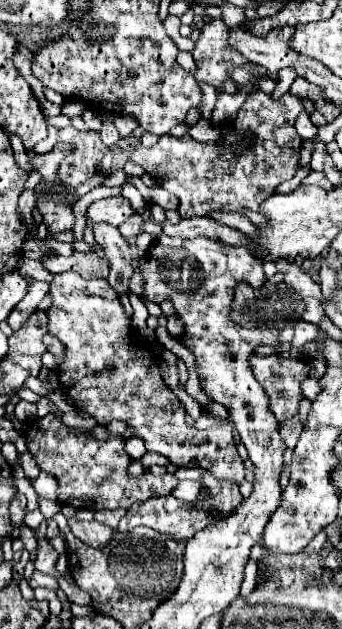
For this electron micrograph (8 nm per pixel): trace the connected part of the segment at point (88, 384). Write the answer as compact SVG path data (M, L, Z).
M58 273L54 275L54 281L50 285L48 297L52 299L50 309L46 311L48 317L48 333L58 337L66 353L64 365L60 371L60 383L68 389L68 397L72 403L92 415L100 425L106 425L114 419L124 421L130 429L136 429L134 437L140 437L146 445L146 451L160 453L172 463L174 467L202 467L210 471L216 479L228 479L234 483L244 481L244 463L238 455L232 429L228 425L214 425L210 433L198 433L198 429L192 429L184 423L186 409L182 401L172 393L172 389L164 383L160 365L154 359L148 345L136 341L130 327L130 317L124 313L118 295L106 287L104 279L86 281L78 273Z

